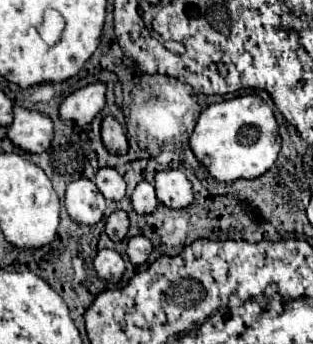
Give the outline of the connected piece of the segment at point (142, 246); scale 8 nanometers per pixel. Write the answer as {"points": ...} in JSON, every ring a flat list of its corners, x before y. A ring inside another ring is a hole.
{"points":[[137,235,137,237,131,237,129,239,129,245,127,245,127,255,129,255,129,261,133,265,143,265,151,253,153,245,147,237,143,235]]}

